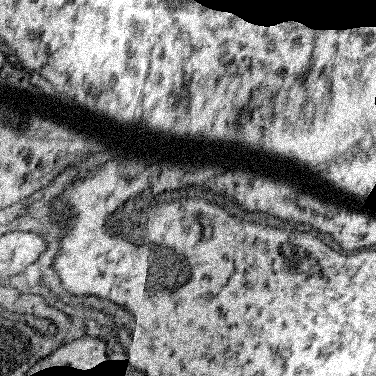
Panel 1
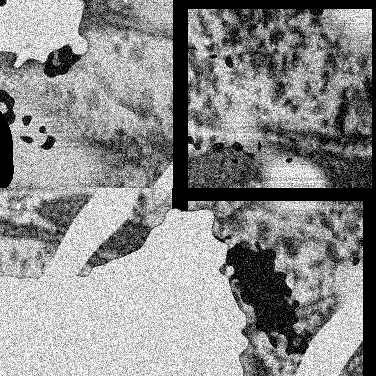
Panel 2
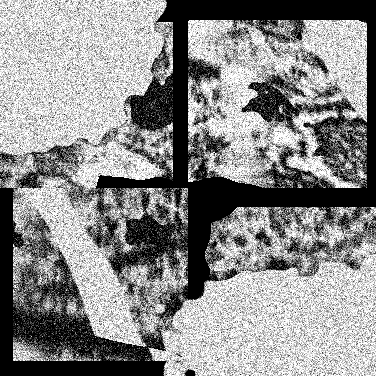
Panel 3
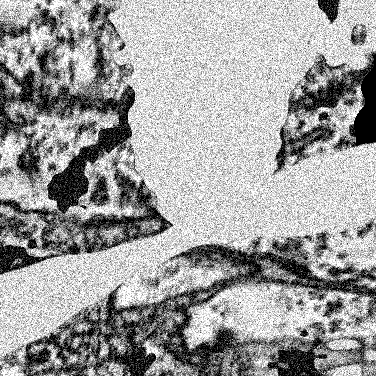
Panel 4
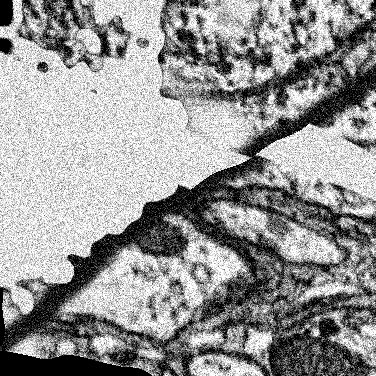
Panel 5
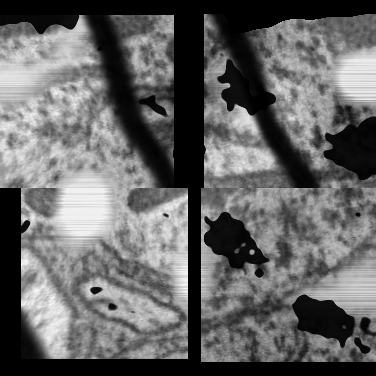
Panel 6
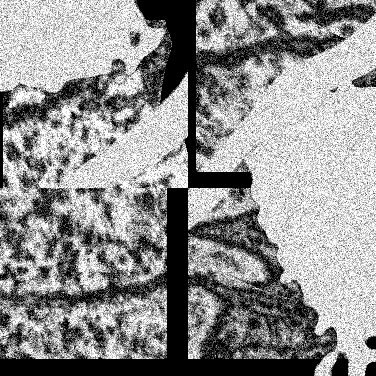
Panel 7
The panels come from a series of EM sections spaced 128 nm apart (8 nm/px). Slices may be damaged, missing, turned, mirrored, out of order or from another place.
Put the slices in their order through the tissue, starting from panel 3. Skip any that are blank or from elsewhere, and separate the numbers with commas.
3, 4, 7, 5, 6, 1, 2

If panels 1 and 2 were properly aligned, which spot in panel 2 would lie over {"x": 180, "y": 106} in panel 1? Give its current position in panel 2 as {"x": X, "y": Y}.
{"x": 361, "y": 74}

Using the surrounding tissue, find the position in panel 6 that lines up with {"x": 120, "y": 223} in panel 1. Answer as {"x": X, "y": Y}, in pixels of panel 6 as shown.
{"x": 48, "y": 297}

